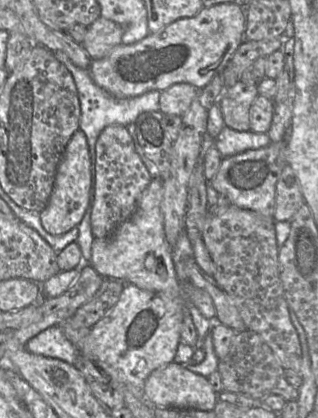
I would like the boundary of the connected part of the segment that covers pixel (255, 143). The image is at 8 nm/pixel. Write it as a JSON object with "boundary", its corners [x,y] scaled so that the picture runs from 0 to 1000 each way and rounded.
{"boundary":[[[704,304],[673,333],[676,352],[701,376],[733,373],[777,359],[818,356],[849,347],[840,318],[739,313]]]}

